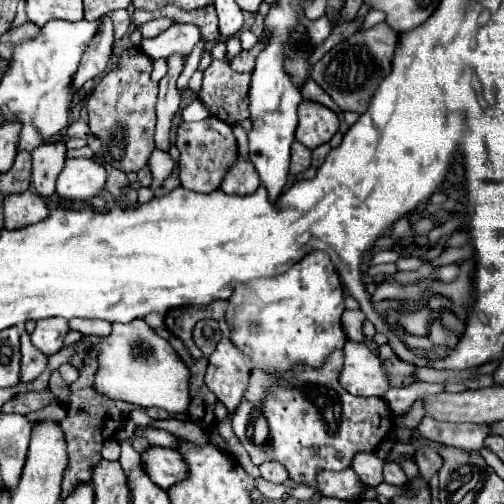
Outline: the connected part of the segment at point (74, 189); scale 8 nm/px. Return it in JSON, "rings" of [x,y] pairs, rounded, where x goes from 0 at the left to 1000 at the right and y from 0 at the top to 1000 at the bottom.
{"rings":[[[131,315],[131,331],[115,351],[111,383],[131,395],[175,399],[206,379],[210,335],[183,315]]]}

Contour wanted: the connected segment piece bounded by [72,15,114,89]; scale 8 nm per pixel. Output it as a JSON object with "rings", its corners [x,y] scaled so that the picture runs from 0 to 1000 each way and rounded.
{"rings":[[[210,30],[194,54],[194,69],[187,69],[175,97],[163,109],[155,145],[147,149],[143,161],[147,177],[159,177],[175,157],[187,157],[214,133],[222,93],[226,93],[226,58],[222,58],[222,38]]]}

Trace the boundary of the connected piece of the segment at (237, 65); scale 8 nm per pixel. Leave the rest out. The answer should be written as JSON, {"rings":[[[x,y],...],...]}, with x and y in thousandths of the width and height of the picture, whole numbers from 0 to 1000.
{"rings":[[[520,81],[512,89],[504,89],[496,101],[476,101],[476,109],[468,109],[456,125],[456,133],[472,145],[492,145],[504,137],[504,121],[512,113],[512,105],[520,101]]]}

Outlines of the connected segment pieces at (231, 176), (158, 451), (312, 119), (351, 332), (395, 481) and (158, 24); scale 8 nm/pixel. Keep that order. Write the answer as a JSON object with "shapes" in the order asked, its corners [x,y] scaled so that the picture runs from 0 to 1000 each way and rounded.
{"shapes":[[[[472,304],[456,335],[448,339],[448,351],[440,355],[437,379],[452,387],[496,387],[512,371],[516,371],[516,355],[508,335],[494,317]]],[[[298,887],[282,899],[282,923],[290,927],[286,935],[298,942],[302,958],[325,974],[373,946],[373,923],[365,907],[345,891]]],[[[599,200],[591,208],[591,232],[595,240],[587,256],[587,276],[611,296],[627,296],[631,288],[651,284],[675,248],[663,220],[623,200]]],[[[706,613],[706,617],[683,617],[679,645],[683,645],[683,657],[687,657],[694,677],[702,677],[702,681],[726,681],[726,665],[718,657],[722,637],[726,637],[726,629],[722,629],[722,621],[714,613]]],[[[766,919],[762,923],[762,954],[774,962],[786,962],[786,966],[802,966],[810,958],[794,919]]],[[[313,34],[313,38],[294,42],[290,50],[282,50],[278,65],[282,65],[282,73],[310,73],[310,69],[317,69],[321,62],[329,62],[345,46],[349,42],[337,42],[337,34]]]]}

